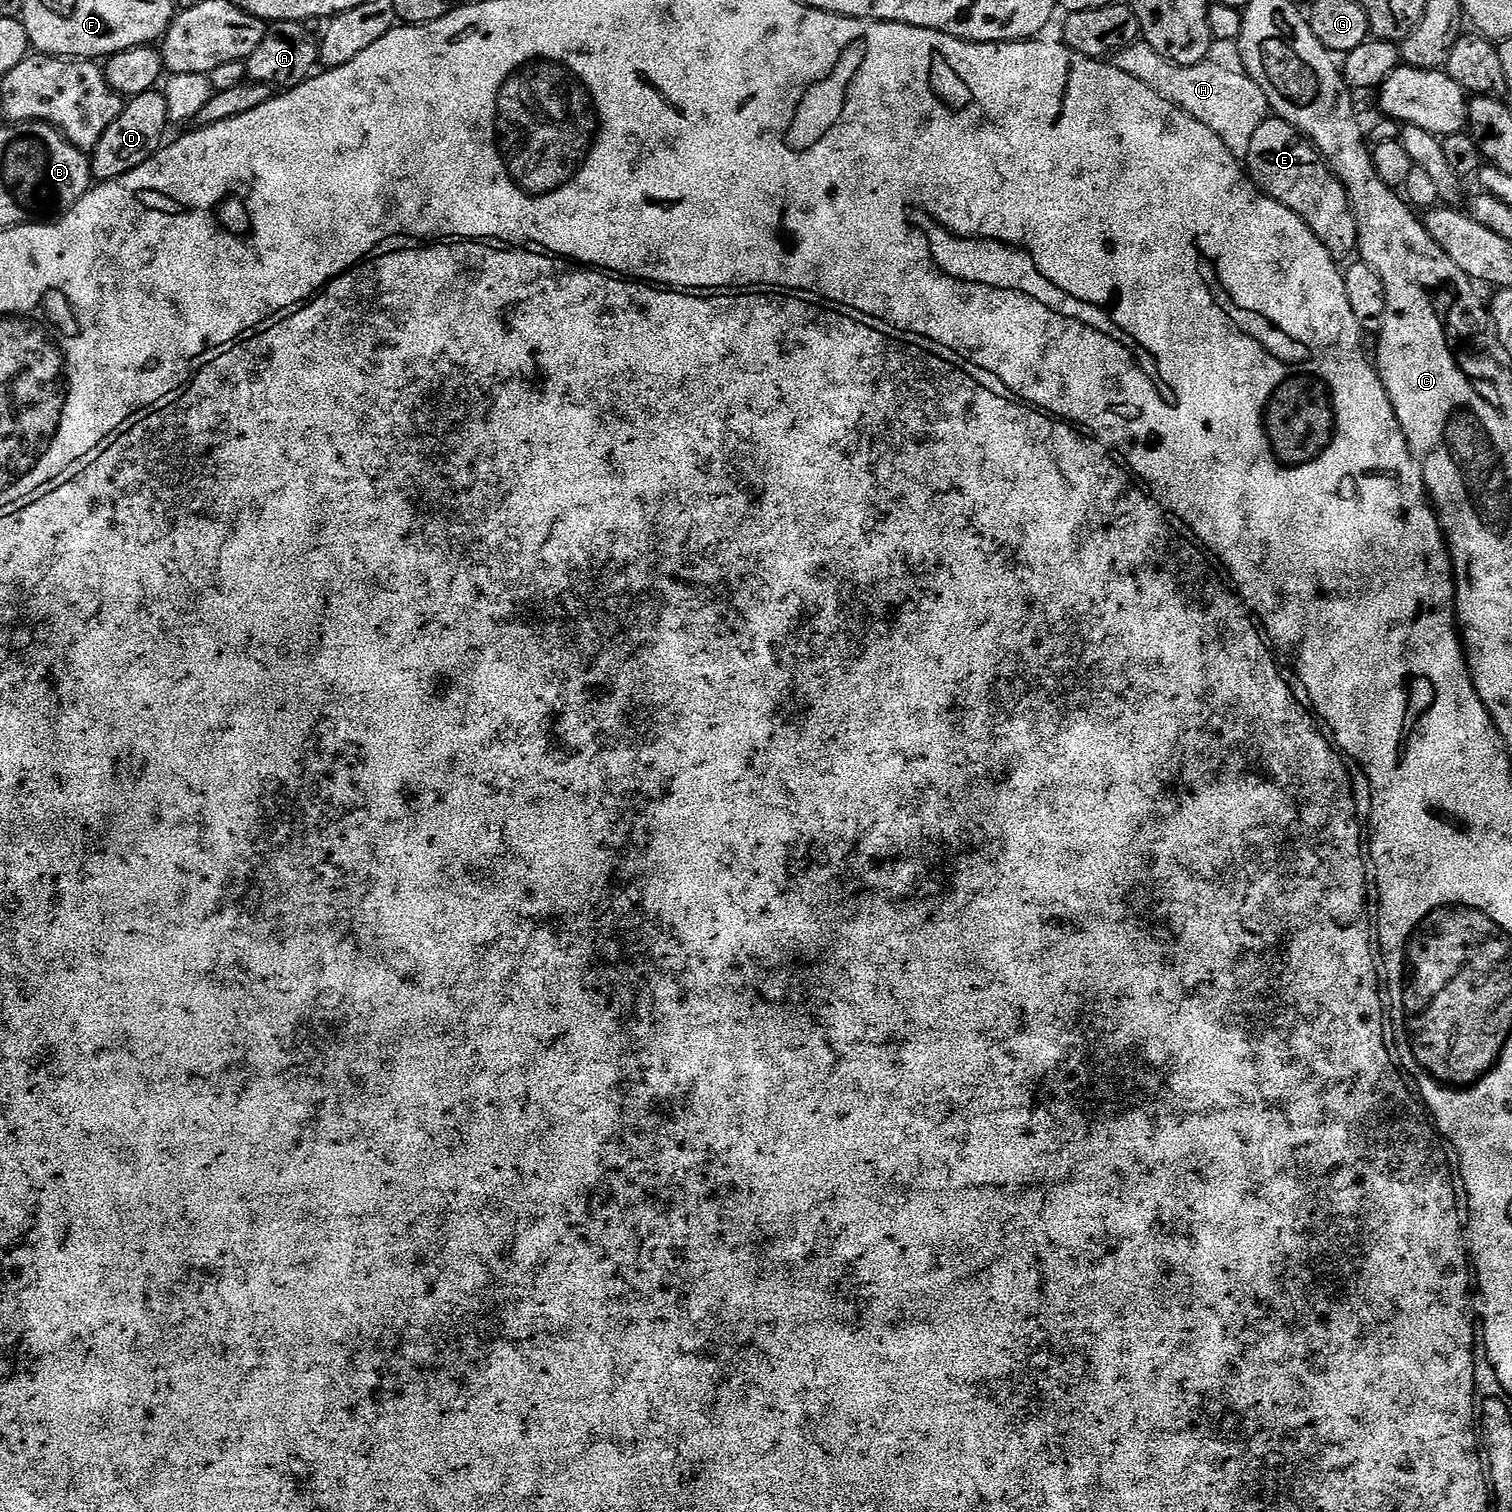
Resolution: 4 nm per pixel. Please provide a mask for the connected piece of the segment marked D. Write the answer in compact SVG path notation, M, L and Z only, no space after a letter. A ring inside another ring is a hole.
M159 91L131 97L121 107L118 118L106 126L106 134L98 142L98 146L90 154L93 177L97 181L113 180L146 162L154 153L159 152L164 131L170 128L167 114L167 98ZM161 139L161 140L160 140Z

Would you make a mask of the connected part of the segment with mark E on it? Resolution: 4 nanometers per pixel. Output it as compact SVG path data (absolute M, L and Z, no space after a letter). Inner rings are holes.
M1279 118L1264 120L1250 142L1246 172L1252 183L1271 200L1294 210L1329 254L1343 258L1357 251L1358 226L1348 192L1312 147L1311 140L1301 136L1294 126Z

